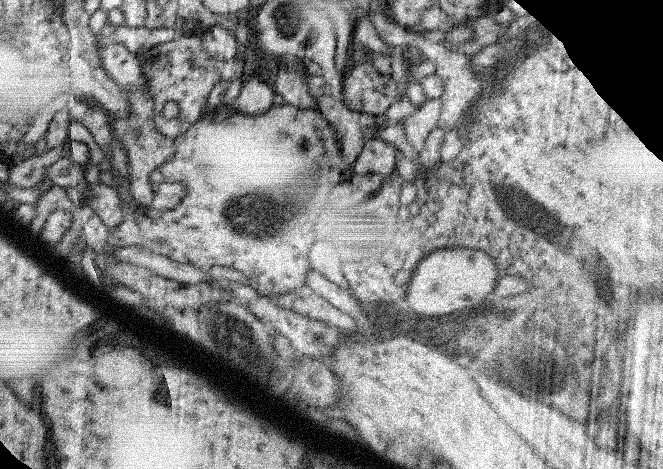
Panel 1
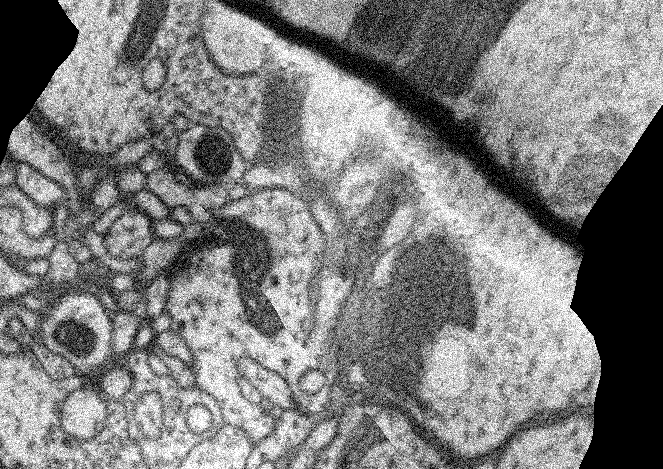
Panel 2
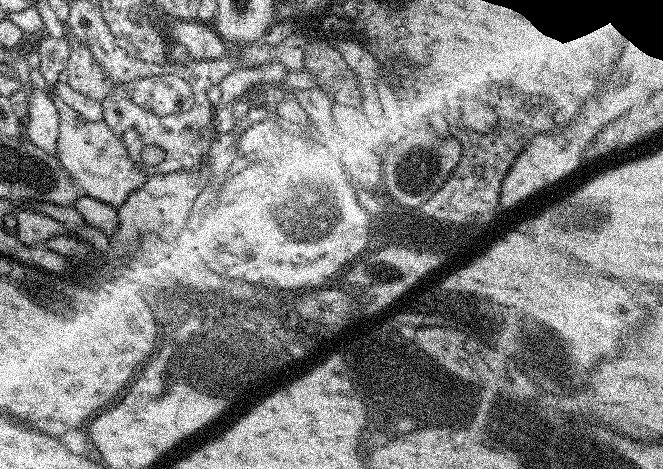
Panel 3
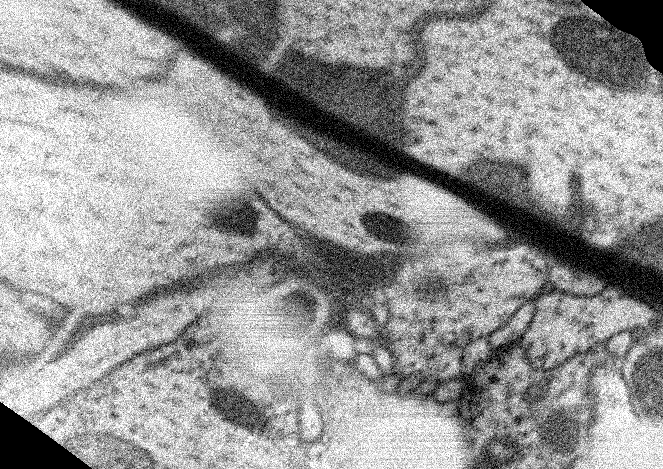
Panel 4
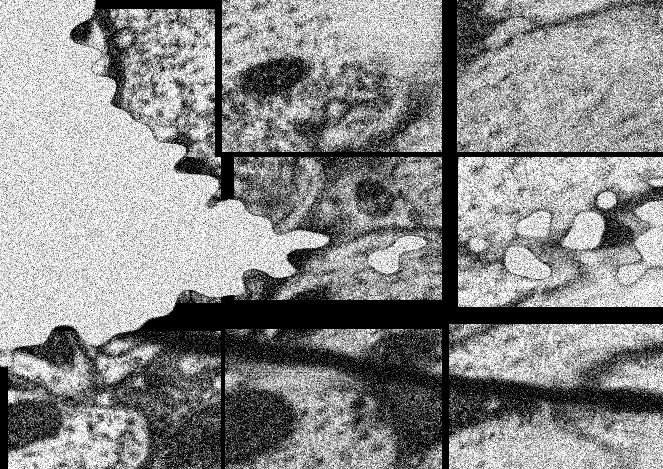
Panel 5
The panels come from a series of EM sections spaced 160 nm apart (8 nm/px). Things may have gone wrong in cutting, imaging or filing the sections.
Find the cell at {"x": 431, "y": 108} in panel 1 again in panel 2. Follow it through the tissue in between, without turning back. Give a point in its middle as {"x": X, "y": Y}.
{"x": 163, "y": 183}

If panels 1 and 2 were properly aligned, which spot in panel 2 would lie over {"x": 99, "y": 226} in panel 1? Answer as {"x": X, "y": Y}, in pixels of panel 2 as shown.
{"x": 322, "y": 439}

